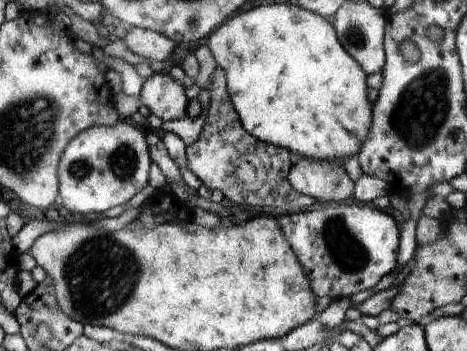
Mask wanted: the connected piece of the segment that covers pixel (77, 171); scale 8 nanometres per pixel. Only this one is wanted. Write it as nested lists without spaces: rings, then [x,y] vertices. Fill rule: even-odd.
[[[119,119],[111,126],[91,127],[81,131],[68,142],[60,158],[57,172],[61,203],[68,211],[82,215],[101,213],[116,205],[124,205],[148,185],[149,167],[152,164],[145,132],[131,121]]]

